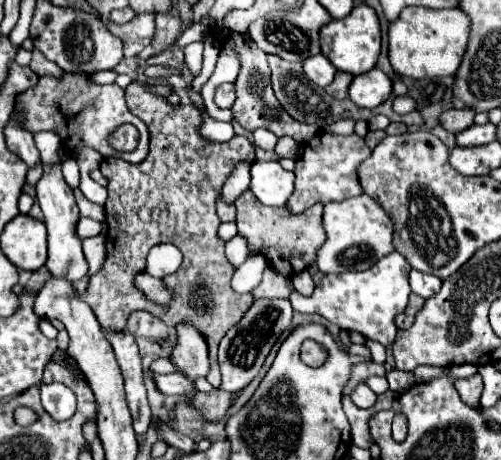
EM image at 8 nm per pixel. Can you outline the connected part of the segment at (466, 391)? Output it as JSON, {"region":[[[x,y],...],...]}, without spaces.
{"region":[[[481,374],[469,376],[469,378],[453,378],[453,386],[459,392],[461,400],[473,408],[479,408],[479,396],[483,392],[483,380]]]}

